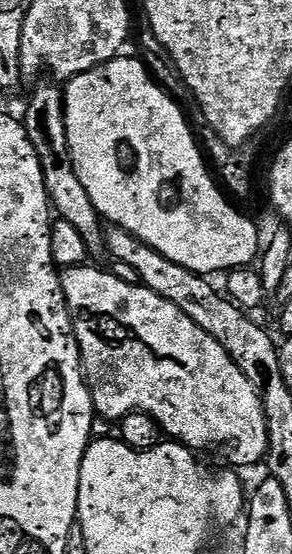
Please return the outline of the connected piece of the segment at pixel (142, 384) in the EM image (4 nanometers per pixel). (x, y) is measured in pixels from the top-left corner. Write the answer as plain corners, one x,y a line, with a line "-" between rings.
84,264
77,269
67,269
61,278
74,334
82,352
82,371
94,400
95,414
118,423
130,413
147,413
156,419
167,438
185,445
191,451
210,449
213,445
230,445
231,466
263,461
270,447
266,412
258,389
248,383
228,351
224,351
224,347
220,347
220,343
209,337
199,325
192,323
192,319
188,319
188,315
176,307
176,303
156,295
141,283
126,283
110,271
101,273
98,269
90,268
89,264

